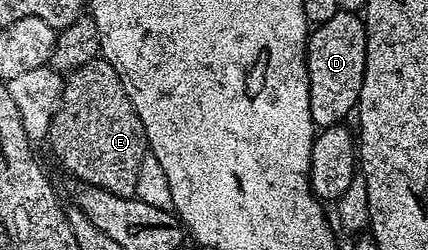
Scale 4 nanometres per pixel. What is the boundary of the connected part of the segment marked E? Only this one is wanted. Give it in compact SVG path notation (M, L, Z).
M104 57L92 59L87 65L68 72L64 80L65 88L61 94L61 108L51 121L51 129L47 136L47 144L53 155L82 184L98 187L112 195L134 198L139 185L139 165L143 165L143 157L147 153L145 142L145 126L139 121L139 113L135 113L135 105L131 105L131 97L127 97L127 89L123 89L123 81L119 73Z

